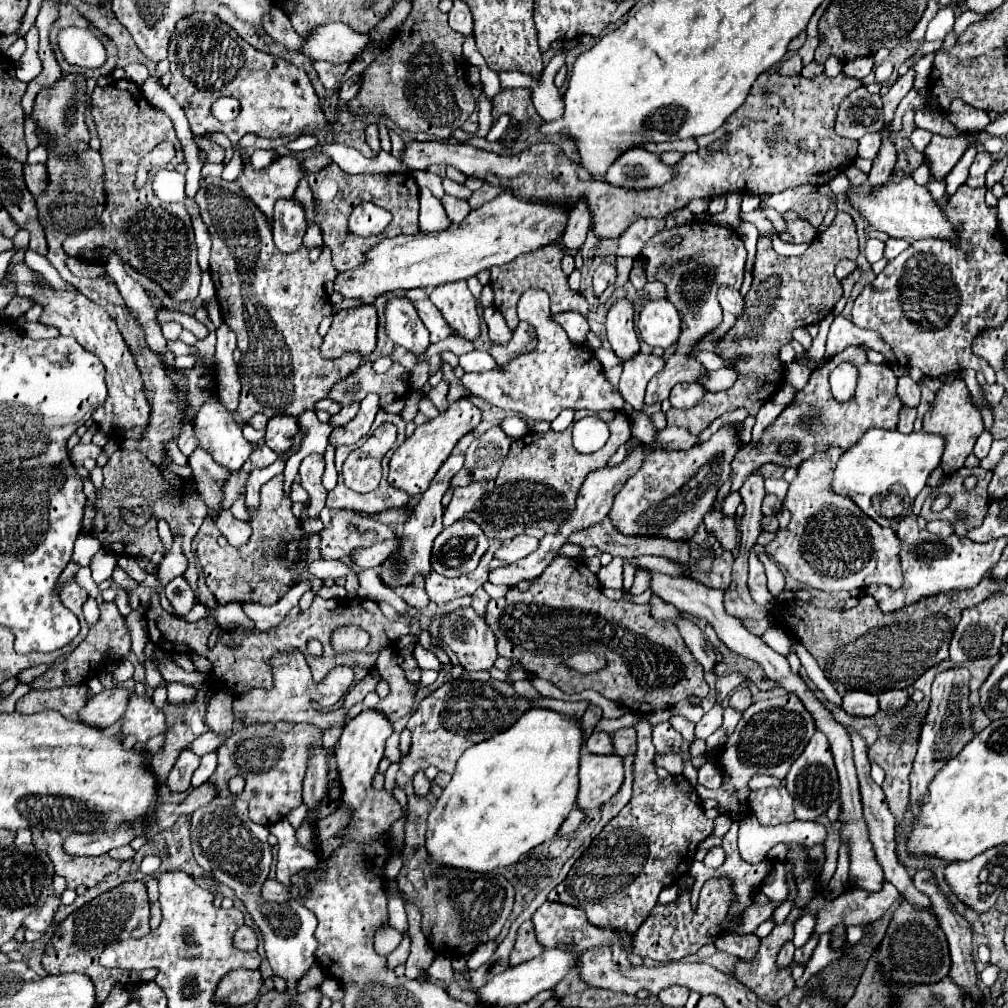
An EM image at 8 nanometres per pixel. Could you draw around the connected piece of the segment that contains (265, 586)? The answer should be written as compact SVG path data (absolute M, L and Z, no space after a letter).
M278 474L272 480L268 480L260 490L260 508L252 516L252 538L240 546L240 548L220 548L218 542L212 536L204 536L196 546L196 556L202 566L206 584L212 594L216 594L220 606L228 604L230 600L252 600L258 604L276 604L294 584L294 576L288 568L294 568L298 562L302 562L300 546L308 544L310 552L304 558L304 578L312 582L312 592L322 588L322 580L308 574L306 564L320 558L318 546L320 536L314 534L310 540L304 540L302 522L294 518L292 514L292 500L282 498L282 484L284 476Z

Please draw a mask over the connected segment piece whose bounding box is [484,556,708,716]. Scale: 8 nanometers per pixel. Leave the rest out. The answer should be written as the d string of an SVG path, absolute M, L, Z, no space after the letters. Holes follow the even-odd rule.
M558 556L544 574L532 580L528 590L510 588L506 596L490 600L484 614L488 628L494 632L498 642L498 654L504 658L516 658L526 670L550 680L562 692L582 692L594 688L604 698L626 706L638 716L648 716L654 710L670 708L676 702L696 696L704 698L708 694L708 684L704 682L704 668L696 662L692 652L686 648L676 624L672 620L656 620L650 614L650 604L634 604L628 600L610 600L602 594L596 574L592 574L586 564L578 558ZM578 650L594 650L608 660L608 666L596 674L578 674L568 670L562 662Z

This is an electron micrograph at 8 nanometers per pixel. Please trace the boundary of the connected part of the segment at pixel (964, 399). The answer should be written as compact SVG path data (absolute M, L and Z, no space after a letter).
M962 380L948 382L938 390L930 412L926 412L926 416L924 416L924 430L928 434L944 436L946 444L944 444L944 454L942 454L942 462L940 462L942 470L946 474L952 474L952 472L960 470L960 466L964 466L966 458L972 454L976 438L984 432L980 410L970 404L968 388L966 388L966 384Z

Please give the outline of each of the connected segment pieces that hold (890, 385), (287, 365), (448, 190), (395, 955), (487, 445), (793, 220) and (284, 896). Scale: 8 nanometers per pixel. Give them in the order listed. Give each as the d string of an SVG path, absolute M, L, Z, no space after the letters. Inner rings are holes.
M842 350L834 358L826 360L820 368L816 368L808 380L808 384L798 392L796 402L764 430L762 438L754 446L744 446L740 454L736 454L736 460L732 460L732 472L734 472L734 482L732 482L732 492L738 492L742 482L752 474L752 470L768 464L768 462L780 462L786 468L796 468L800 462L808 460L816 452L824 452L832 446L838 446L842 450L850 448L862 434L864 430L870 428L882 428L882 430L892 430L898 424L898 412L902 408L902 402L896 392L896 382L898 378L890 370L888 364L870 364L868 356L864 352L848 352ZM842 362L850 362L858 368L858 384L856 384L856 394L848 402L838 402L828 390L828 374ZM786 438L796 438L800 442L800 450L792 454L790 458L784 458L778 454L778 440Z
M204 178L200 182L200 192L196 194L196 204L200 206L200 214L210 230L210 236L212 236L212 256L210 256L210 274L212 274L212 280L214 280L214 286L216 286L216 300L220 304L220 312L222 312L222 320L230 326L230 330L236 332L238 336L238 348L242 350L242 358L240 358L240 364L238 364L238 374L240 374L240 382L242 382L242 394L240 394L240 406L238 406L238 414L242 418L242 422L248 422L252 418L252 414L264 414L266 418L274 418L276 414L286 414L286 416L294 416L298 418L304 410L314 410L316 402L322 400L322 398L328 398L328 392L330 388L350 376L358 366L360 366L360 360L362 356L356 354L356 352L346 352L342 358L336 358L336 360L326 360L320 356L320 344L322 344L322 338L318 334L318 324L322 322L324 316L328 316L332 312L332 304L330 304L330 296L326 294L324 290L324 282L326 280L334 280L338 270L332 266L332 252L330 248L322 248L322 254L320 258L312 264L308 260L308 252L306 248L300 248L292 254L284 254L280 250L276 250L276 244L272 240L272 224L268 222L268 218L264 218L264 214L260 214L260 210L256 210L256 204L252 204L252 200L240 190L240 186L236 182L224 182L222 178Z
M445 177L442 180L443 188L446 194L452 195L456 198L468 200L473 192L469 190L464 184L458 184L449 178Z
M403 935L402 942L400 942L400 946L388 956L388 968L396 968L396 966L400 966L400 964L404 964L406 962L406 958L408 958L408 954L410 954L410 946L411 939L408 935Z
M498 426L490 428L470 444L470 456L466 456L462 470L452 480L452 488L466 486L474 480L494 480L504 458L508 456L508 450L510 438Z
M786 212L786 232L780 234L780 238L784 242L792 242L792 244L800 244L800 242L808 242L814 240L816 236L816 228L810 226L806 220L800 220L794 212Z
M266 880L262 886L262 896L266 900L272 900L272 902L284 902L290 898L290 892L278 880Z

